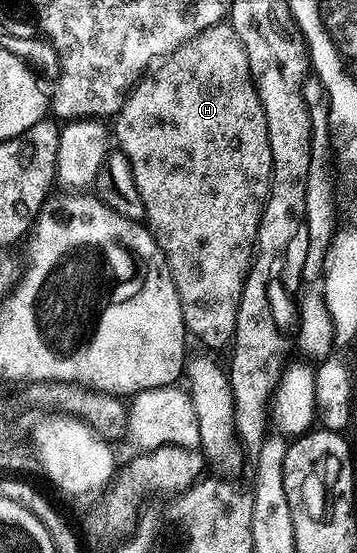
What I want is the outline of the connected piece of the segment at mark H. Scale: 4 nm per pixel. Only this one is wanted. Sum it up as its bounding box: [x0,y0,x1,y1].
[113,20,273,351]

